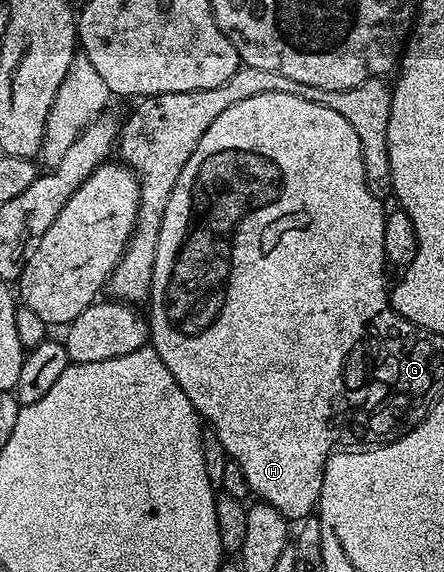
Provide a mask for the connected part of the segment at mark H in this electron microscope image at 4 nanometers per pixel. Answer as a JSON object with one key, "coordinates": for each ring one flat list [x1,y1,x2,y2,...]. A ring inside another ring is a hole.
{"coordinates":[[274,92,257,94,257,98,245,98,245,102,229,106,229,110,220,114,213,126,201,134,197,150,193,150,189,162,185,162,185,170,181,170,173,194,169,194,165,218,161,218,149,297,150,347,161,354,161,362,169,366,169,374,177,378,177,386,185,390,185,398,193,402,195,413,215,429,228,457,239,463,250,491,291,522,302,521,319,506,323,456,327,456,327,448,331,448,331,440,335,440,335,432,339,432,339,428,331,428,331,420,339,416,339,392,331,392,331,384,335,384,339,372,343,372,339,364,351,364,351,356,369,356,369,344,375,344,375,340,359,340,363,332,399,332,399,340,407,336,407,320,402,320,392,308,389,283,383,277,383,267,389,264,385,252,383,207,367,189,361,142,357,142,353,126,349,126,337,110,329,110,329,106,305,102,305,98,293,94]]}

